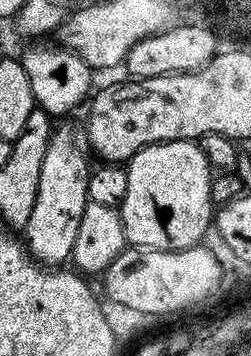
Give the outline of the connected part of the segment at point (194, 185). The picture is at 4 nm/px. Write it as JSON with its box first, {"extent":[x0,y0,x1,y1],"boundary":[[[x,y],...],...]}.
{"extent":[119,140,214,252],"boundary":[[[171,140],[165,144],[151,144],[127,161],[128,181],[126,198],[119,206],[120,220],[124,223],[124,239],[140,250],[177,252],[183,248],[194,248],[207,234],[214,220],[214,205],[211,200],[213,169],[208,166],[206,154],[202,154],[199,143],[190,140]]]}

